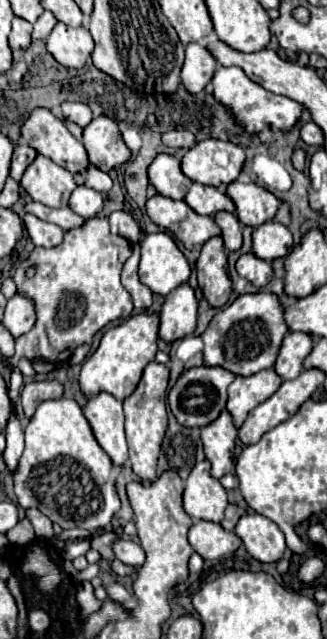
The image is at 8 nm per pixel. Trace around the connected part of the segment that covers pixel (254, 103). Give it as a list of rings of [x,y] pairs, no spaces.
[[[220,65],[214,73],[212,85],[214,85],[214,99],[218,103],[222,103],[226,107],[226,111],[230,113],[230,117],[234,119],[234,123],[250,135],[260,133],[264,127],[272,127],[282,133],[288,133],[302,119],[302,113],[306,111],[306,107],[300,105],[298,101],[270,93],[264,87],[256,85],[254,81],[250,81],[246,77],[246,73],[240,67],[222,67]]]

